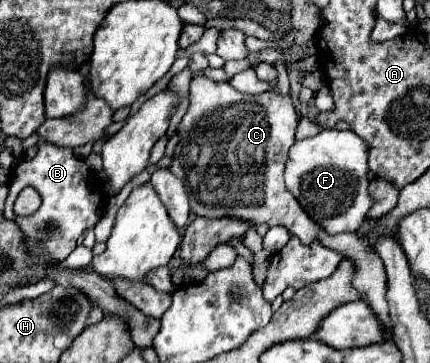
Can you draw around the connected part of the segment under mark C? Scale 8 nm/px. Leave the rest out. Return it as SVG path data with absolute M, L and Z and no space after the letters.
M196 75L190 83L188 99L190 107L176 127L180 141L168 169L184 179L192 213L208 219L234 217L250 225L282 225L304 245L312 245L318 239L342 257L350 257L350 261L356 263L354 287L374 311L384 329L384 339L392 341L392 319L386 305L386 271L378 253L374 253L366 237L360 237L358 233L330 235L320 229L284 187L284 165L300 121L290 95L270 91L246 95L236 91L230 83L216 83Z

